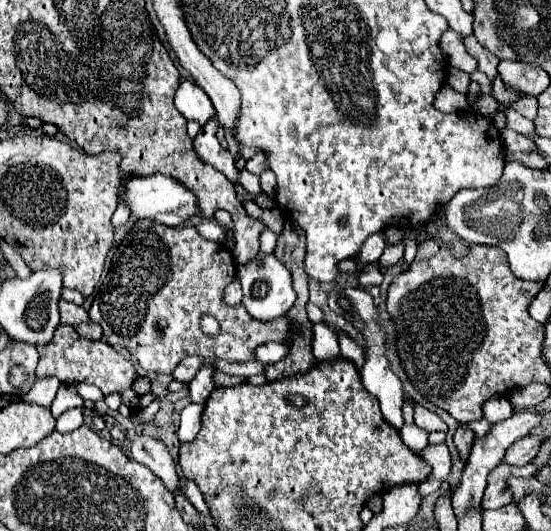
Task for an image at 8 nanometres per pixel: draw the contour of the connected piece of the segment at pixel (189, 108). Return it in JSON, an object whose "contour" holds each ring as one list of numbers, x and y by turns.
{"contour":[[183,80,177,94,175,94,175,108,187,118,195,120,197,124,205,126,209,120,215,118,215,108,209,96,195,86,193,80]]}

